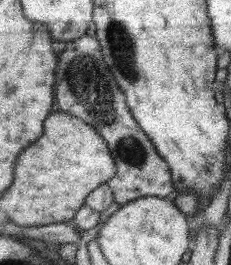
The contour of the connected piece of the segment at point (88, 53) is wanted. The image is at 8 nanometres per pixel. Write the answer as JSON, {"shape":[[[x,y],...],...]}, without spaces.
{"shape":[[[81,36],[69,42],[67,48],[59,54],[59,64],[55,72],[57,106],[59,110],[75,114],[89,123],[107,143],[115,161],[116,175],[106,183],[112,190],[114,201],[120,207],[141,197],[167,199],[174,190],[170,168],[133,118],[126,105],[125,95],[111,76],[99,46],[101,44],[96,36]]]}

